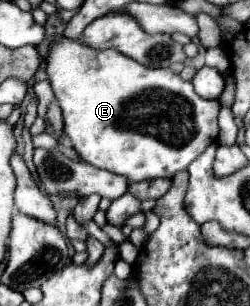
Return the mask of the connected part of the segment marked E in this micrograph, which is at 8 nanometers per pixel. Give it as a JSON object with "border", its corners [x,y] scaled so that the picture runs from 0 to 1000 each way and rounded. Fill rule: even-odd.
{"border":[[[216,118],[184,183],[184,242],[248,353],[256,444],[288,464],[320,523],[456,569],[488,569],[520,595],[640,575],[688,582],[704,562],[744,556],[760,529],[784,523],[872,444],[872,327],[816,327],[776,301],[768,268],[736,268],[688,229],[584,222],[456,157],[384,163],[344,150],[328,131]]]}

